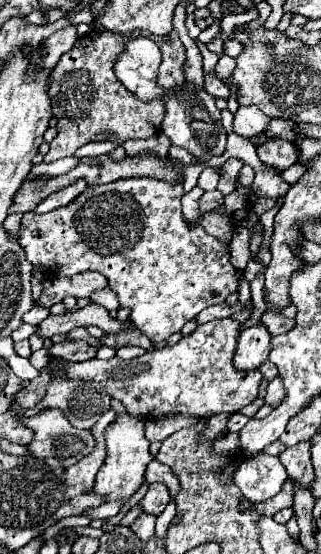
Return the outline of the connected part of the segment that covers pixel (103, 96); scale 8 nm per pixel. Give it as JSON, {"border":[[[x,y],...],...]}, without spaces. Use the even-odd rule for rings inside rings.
{"border":[[[90,31],[80,37],[72,51],[64,53],[62,59],[50,73],[48,97],[54,107],[54,117],[58,119],[58,135],[50,143],[50,151],[44,157],[44,163],[52,163],[62,157],[74,155],[76,149],[90,143],[92,137],[100,133],[110,133],[112,143],[122,145],[128,139],[146,139],[160,131],[164,117],[164,101],[138,101],[114,75],[114,63],[122,55],[128,37],[104,31],[99,34]]]}

